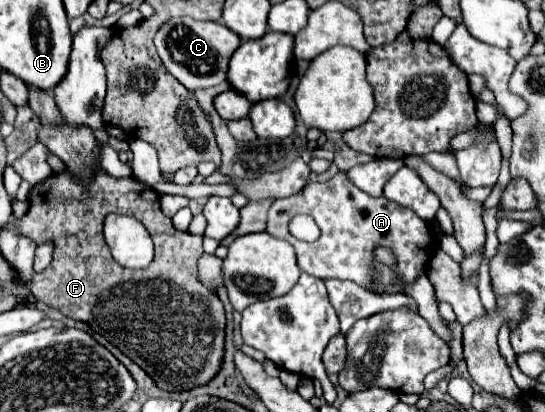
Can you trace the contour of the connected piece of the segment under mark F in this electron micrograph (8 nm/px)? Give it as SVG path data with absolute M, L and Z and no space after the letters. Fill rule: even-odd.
M65 169L63 173L51 175L47 181L31 189L29 211L17 225L19 231L31 237L37 245L45 241L55 243L51 265L43 273L33 275L29 285L37 301L63 311L67 317L89 323L95 333L107 337L141 369L145 369L161 389L183 391L213 379L223 357L225 311L217 293L205 287L197 275L197 261L203 255L203 237L175 229L173 221L163 215L159 195L153 189L137 179L115 179L105 171L99 171L87 189L79 185L69 169ZM107 213L131 215L147 227L155 243L155 259L145 269L127 269L113 259L103 237L103 219Z

